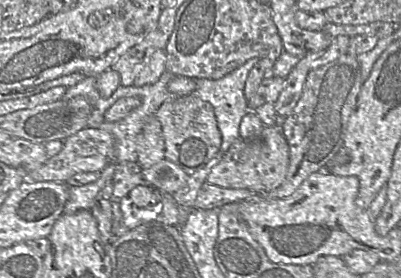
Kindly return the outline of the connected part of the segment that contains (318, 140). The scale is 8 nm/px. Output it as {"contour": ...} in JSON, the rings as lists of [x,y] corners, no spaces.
{"contour":[[[345,54],[341,57],[339,57],[338,59],[336,59],[326,65],[323,65],[317,69],[314,69],[308,73],[306,82],[303,87],[303,92],[302,92],[301,98],[298,101],[293,112],[287,117],[280,118],[280,129],[281,129],[281,132],[282,132],[283,136],[285,137],[288,147],[289,147],[289,167],[288,167],[286,178],[284,179],[283,183],[278,188],[270,191],[268,193],[260,193],[260,194],[266,194],[266,198],[270,199],[270,200],[286,198],[286,197],[290,196],[302,184],[302,182],[306,178],[308,178],[311,174],[318,172],[321,169],[326,169],[329,166],[332,159],[336,156],[336,154],[340,151],[340,149],[342,147],[344,147],[344,138],[345,138],[345,134],[346,134],[347,125],[348,125],[350,116],[352,115],[352,113],[356,107],[357,98],[358,98],[359,92],[361,90],[361,87],[362,87],[362,79],[361,79],[360,65],[359,65],[356,57],[354,57],[350,54]]]}

